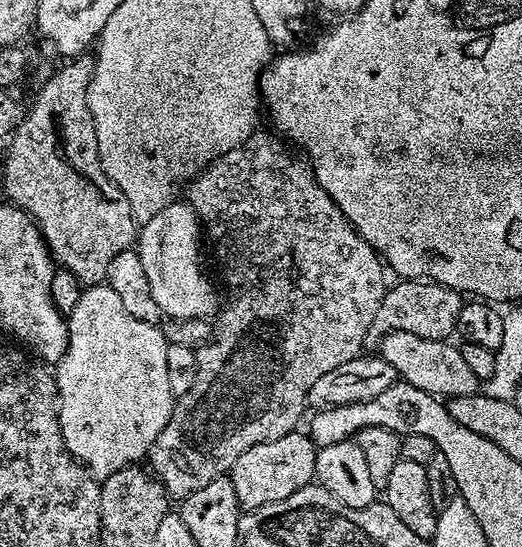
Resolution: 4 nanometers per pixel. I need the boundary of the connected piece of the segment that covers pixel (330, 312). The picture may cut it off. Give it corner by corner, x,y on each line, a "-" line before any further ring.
254,131
240,146
228,150
228,154
224,154
219,160
213,160
207,168
202,169
193,180
189,181
185,189
187,190
184,196
185,203
189,204
190,209
198,215
205,239
209,243
210,240
214,243
214,252
218,255
219,266
222,267
222,280
226,283
226,296
224,292
224,307
213,321
212,338
196,351
196,379
192,381
188,394
177,397
164,430
160,430
156,442
148,453
148,461
150,460
151,464
149,467
153,475
174,498
191,496
201,487
208,486
209,482
227,475
236,458
244,454
244,450
252,450
252,446
260,446
260,442
276,442
276,438
284,438
284,434
295,431
299,427
298,419
302,416
302,407
304,409
307,407
312,386
324,374
331,373
338,366
363,355
362,344
367,343
366,335
372,326
372,318
376,318
376,310
380,310
380,302
388,287
382,257
352,227
346,215
340,210
340,206
336,206
334,199
318,185
309,159
295,151
283,137
273,131
262,131

